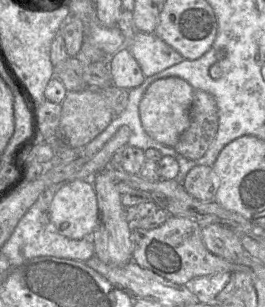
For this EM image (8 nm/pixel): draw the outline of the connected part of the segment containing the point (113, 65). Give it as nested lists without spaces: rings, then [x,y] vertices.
[[[127,48],[114,53],[108,60],[112,84],[116,87],[130,90],[144,82],[142,70]]]

